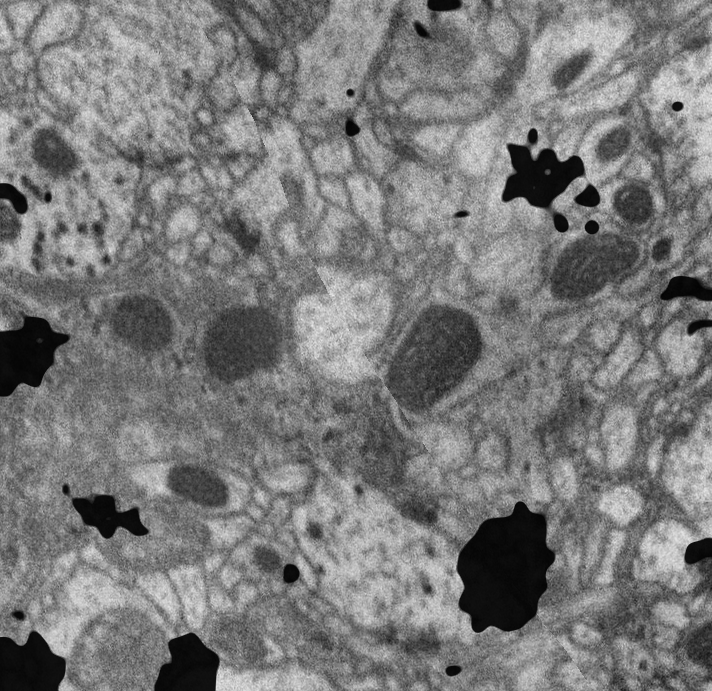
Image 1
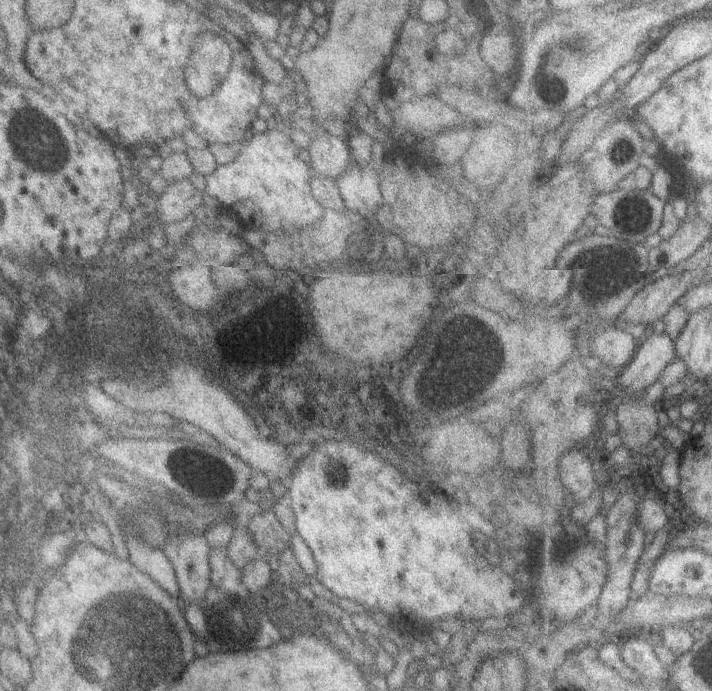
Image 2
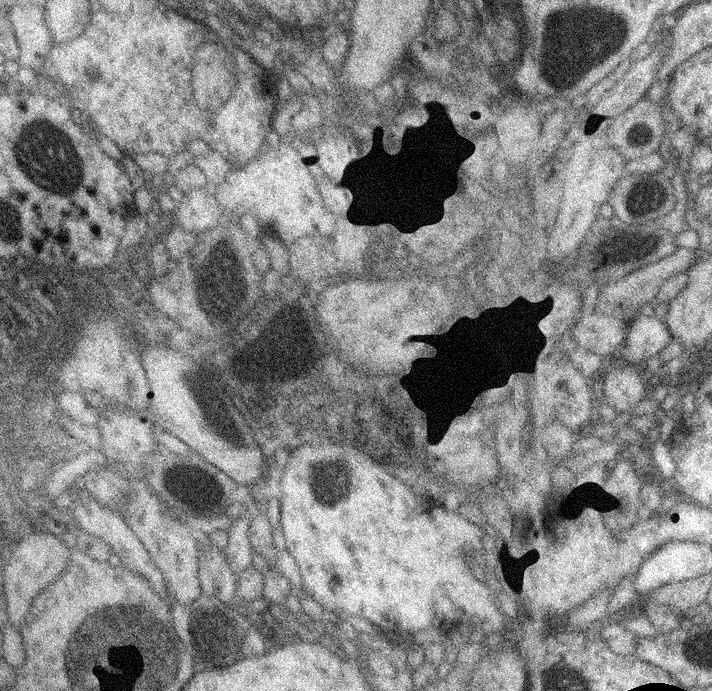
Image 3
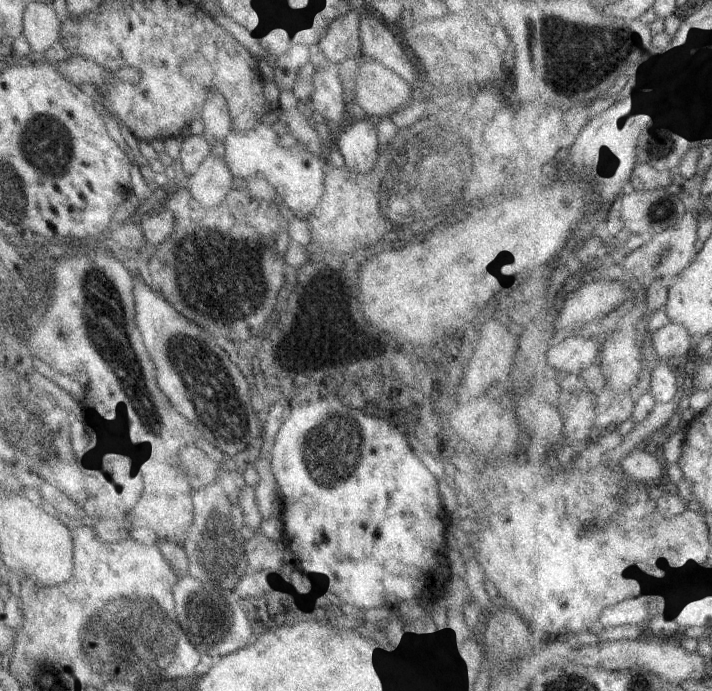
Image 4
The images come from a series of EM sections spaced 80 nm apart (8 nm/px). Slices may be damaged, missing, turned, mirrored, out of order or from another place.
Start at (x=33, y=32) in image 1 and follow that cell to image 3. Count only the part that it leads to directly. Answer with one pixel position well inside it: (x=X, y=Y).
(x=67, y=13)

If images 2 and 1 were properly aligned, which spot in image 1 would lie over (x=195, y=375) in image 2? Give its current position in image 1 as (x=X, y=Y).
(x=192, y=387)

